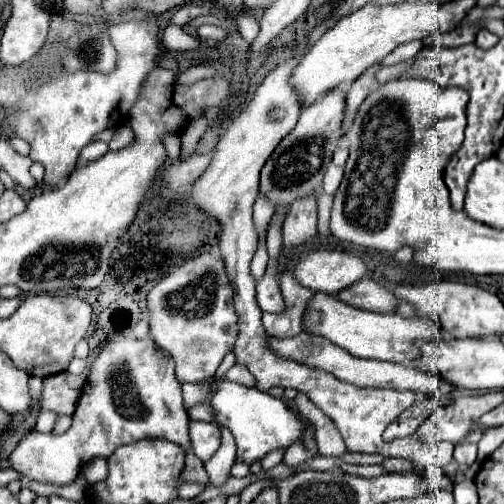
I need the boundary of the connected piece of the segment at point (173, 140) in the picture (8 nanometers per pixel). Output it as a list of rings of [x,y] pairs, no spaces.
[[[169,132],[163,136],[163,146],[167,150],[167,156],[177,162],[177,156],[179,156],[179,134],[177,132]]]

